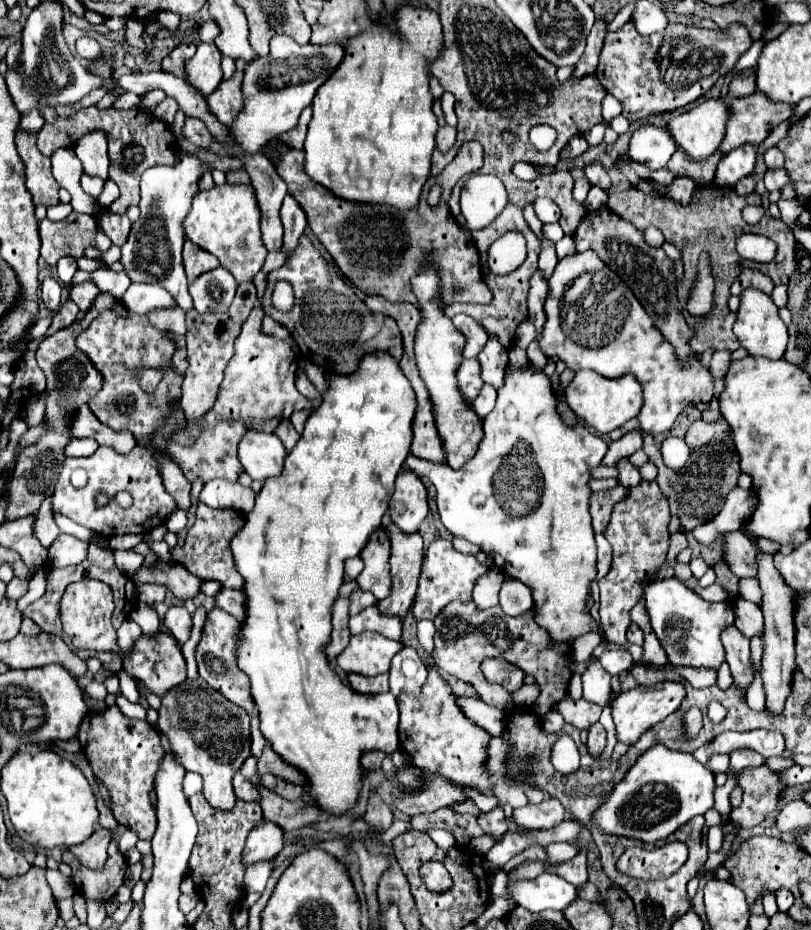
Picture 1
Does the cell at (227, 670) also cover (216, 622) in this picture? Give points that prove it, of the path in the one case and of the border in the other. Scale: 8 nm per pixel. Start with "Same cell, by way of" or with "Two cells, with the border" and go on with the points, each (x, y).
Same cell, by way of (229, 645)

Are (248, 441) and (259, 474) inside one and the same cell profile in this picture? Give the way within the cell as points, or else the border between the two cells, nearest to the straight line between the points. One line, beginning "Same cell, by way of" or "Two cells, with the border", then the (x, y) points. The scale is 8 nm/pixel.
Same cell, by way of (250, 458)

